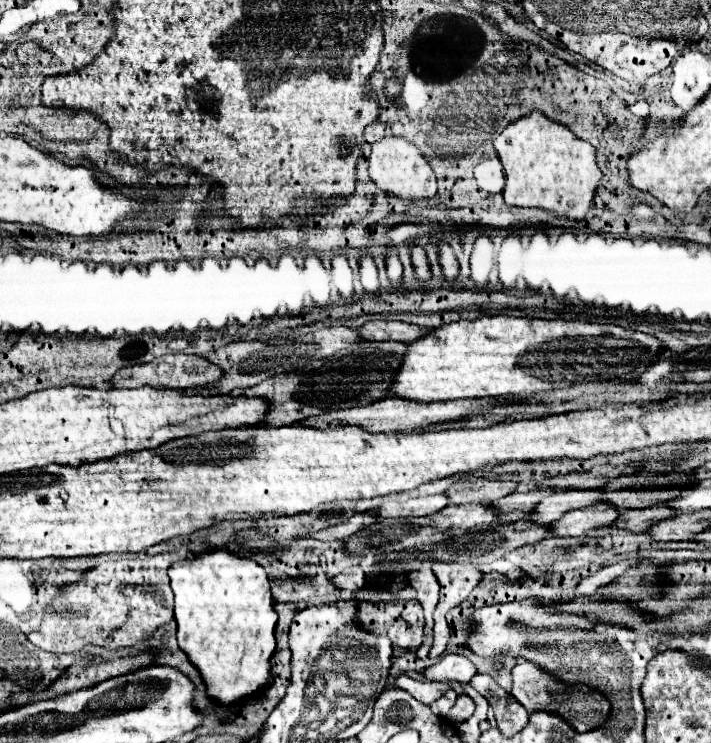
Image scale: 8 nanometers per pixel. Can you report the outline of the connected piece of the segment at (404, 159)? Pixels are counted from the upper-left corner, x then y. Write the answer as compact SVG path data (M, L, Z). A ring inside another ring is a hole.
M388 135L372 145L370 177L382 191L386 191L388 195L398 195L402 199L422 199L436 195L436 177L428 159L406 137Z

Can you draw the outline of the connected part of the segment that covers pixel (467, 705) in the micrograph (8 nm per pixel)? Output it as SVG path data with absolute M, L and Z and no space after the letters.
M458 695L458 699L456 699L452 711L448 713L448 719L454 719L454 721L458 719L458 721L462 723L462 721L470 719L470 717L474 715L474 711L476 711L476 703L474 703L474 699L468 697L468 695Z

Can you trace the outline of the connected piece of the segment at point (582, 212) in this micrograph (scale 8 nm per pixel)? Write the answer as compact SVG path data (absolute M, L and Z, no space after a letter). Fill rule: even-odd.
M530 111L506 125L494 139L502 161L506 187L504 201L518 207L542 207L568 219L584 219L602 177L592 143L578 139L570 127L548 119L542 111Z

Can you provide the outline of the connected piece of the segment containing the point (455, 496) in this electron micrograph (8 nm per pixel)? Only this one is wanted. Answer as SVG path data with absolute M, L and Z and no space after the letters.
M466 475L460 477L454 485L446 489L452 505L466 505L466 503L482 503L482 501L496 501L514 493L518 487L516 481L490 481L484 477Z

